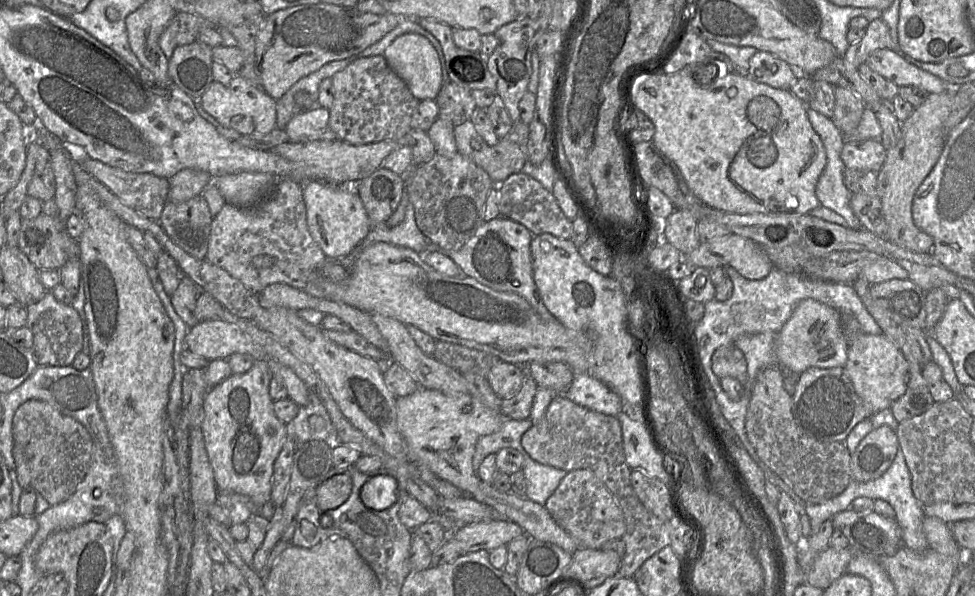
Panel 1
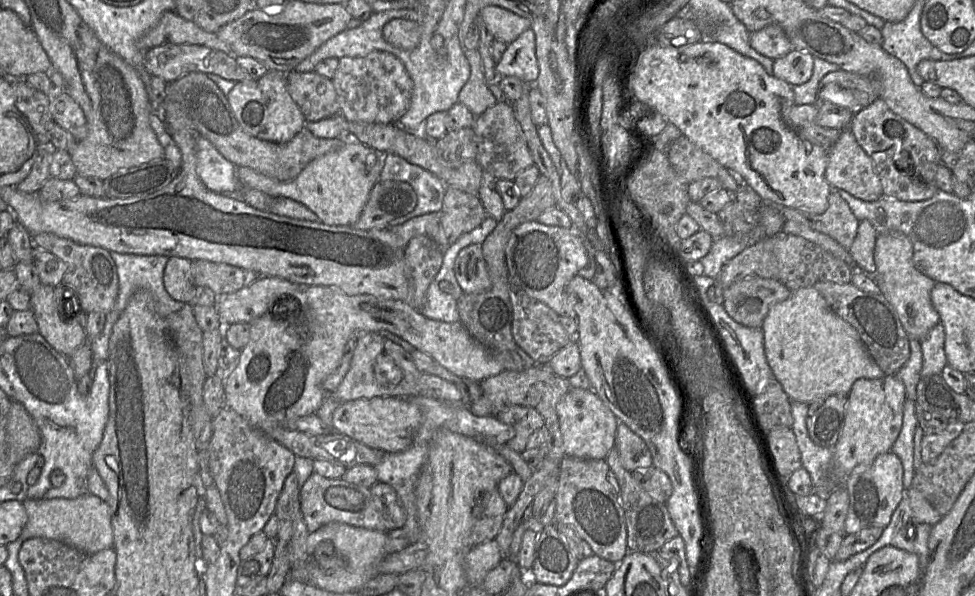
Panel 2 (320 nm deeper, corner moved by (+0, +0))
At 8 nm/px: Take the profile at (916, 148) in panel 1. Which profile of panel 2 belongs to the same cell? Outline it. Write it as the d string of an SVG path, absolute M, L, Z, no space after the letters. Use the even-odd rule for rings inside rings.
M901 233L877 235L874 249L876 272L873 278L880 288L880 293L895 309L909 339L921 341L940 323L940 317L930 298L935 281L915 268L912 255L912 243L905 235Z

